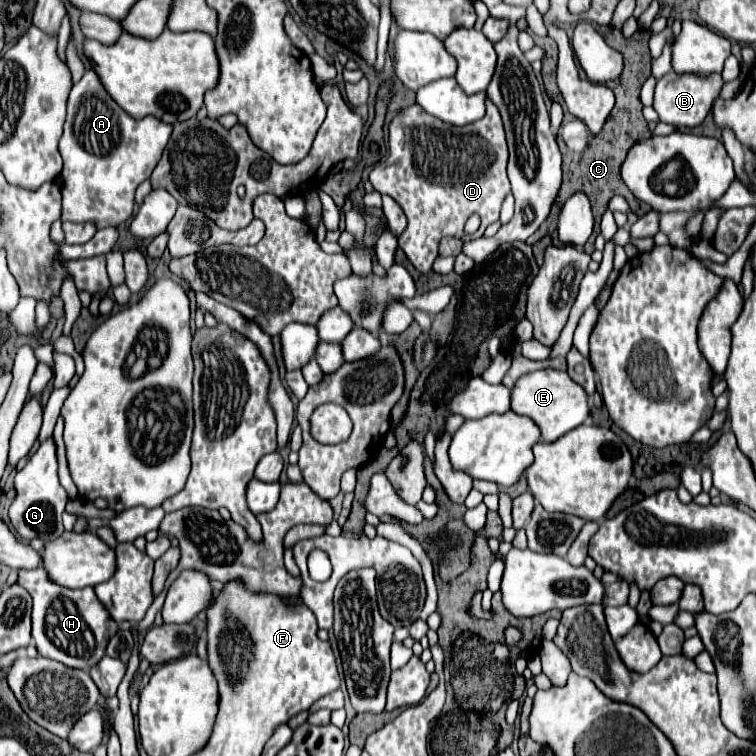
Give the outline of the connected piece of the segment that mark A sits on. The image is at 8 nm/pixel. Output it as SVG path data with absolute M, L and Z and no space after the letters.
M86 70L82 80L70 90L68 116L60 138L60 154L64 158L60 220L92 222L98 230L108 226L118 228L126 222L134 210L134 190L150 178L168 138L168 124L152 116L134 120L106 96L106 90L98 84L98 76Z

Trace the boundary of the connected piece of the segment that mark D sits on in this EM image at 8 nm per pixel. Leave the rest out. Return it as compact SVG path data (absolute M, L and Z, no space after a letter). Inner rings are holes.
M486 98L484 118L456 128L422 112L418 104L412 104L394 116L388 130L388 158L374 166L370 182L380 194L392 196L402 206L408 226L398 236L398 246L418 272L428 274L432 262L438 258L438 240L456 236L468 242L480 238L486 226L498 220L502 200L510 192L506 176L508 148L500 112L492 100ZM474 212L480 214L482 224L474 234L466 236L464 224Z

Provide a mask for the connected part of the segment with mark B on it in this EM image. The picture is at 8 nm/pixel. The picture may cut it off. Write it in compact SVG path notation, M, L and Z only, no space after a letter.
M668 72L656 84L654 110L658 112L660 122L674 124L674 126L694 128L694 126L698 126L698 124L704 122L704 118L710 112L714 100L718 98L722 86L724 86L724 80L722 80L720 74L700 76L700 74L676 74L676 72Z

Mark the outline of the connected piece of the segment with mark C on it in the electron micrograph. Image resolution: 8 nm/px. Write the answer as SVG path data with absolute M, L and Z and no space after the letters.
M621 30L616 32L617 42L622 42L622 45L626 46L626 50L622 48L621 51L624 57L624 72L616 80L616 82L608 82L607 86L610 87L613 92L616 92L616 106L614 110L610 112L608 116L608 122L604 124L600 136L592 136L588 146L580 152L580 154L566 154L564 158L564 164L562 164L562 170L564 170L564 180L562 180L562 188L558 192L558 198L552 206L552 212L550 216L546 218L546 222L536 230L536 234L532 238L528 238L528 244L534 244L538 242L542 236L552 236L552 242L556 244L558 242L558 212L562 208L562 204L566 202L566 198L578 190L586 192L590 202L592 202L592 212L594 212L594 220L596 220L596 226L594 226L594 234L590 236L590 240L586 242L586 246L582 246L582 250L586 254L590 254L594 250L594 238L596 234L600 232L600 218L602 214L608 210L608 202L612 196L620 194L628 200L630 204L630 210L636 214L636 216L642 216L646 214L646 210L650 210L648 204L642 204L638 198L634 198L634 194L626 188L622 176L620 176L620 164L628 152L628 148L642 140L642 138L650 138L650 130L648 130L648 124L642 116L642 102L640 102L640 88L642 84L646 82L646 78L650 76L650 54L648 54L648 40L650 40L650 32L646 32L646 38L644 38L644 32L636 32L632 38L625 40L622 36Z

